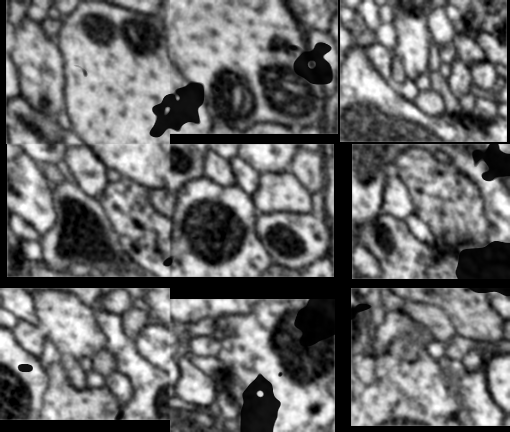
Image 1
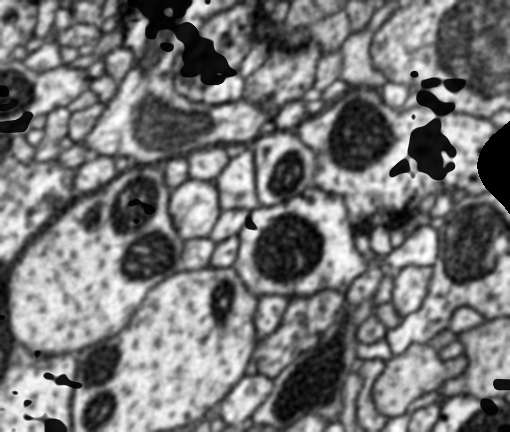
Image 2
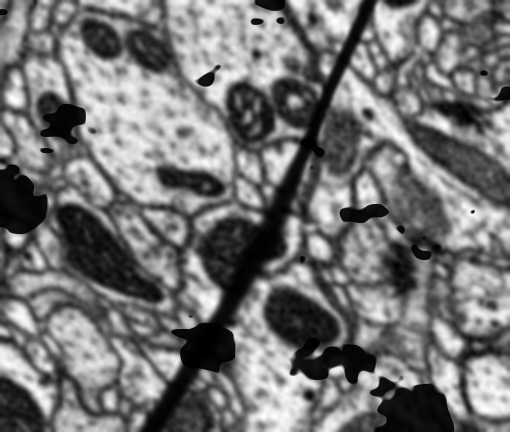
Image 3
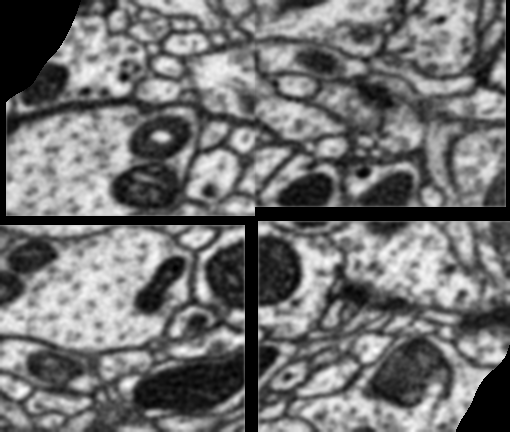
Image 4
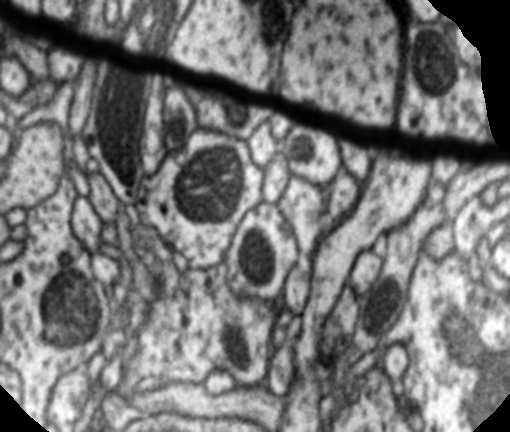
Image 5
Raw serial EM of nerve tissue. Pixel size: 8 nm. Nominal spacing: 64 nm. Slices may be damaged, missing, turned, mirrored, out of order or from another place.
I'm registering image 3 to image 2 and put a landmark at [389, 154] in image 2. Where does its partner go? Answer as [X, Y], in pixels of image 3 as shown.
[276, 348]

